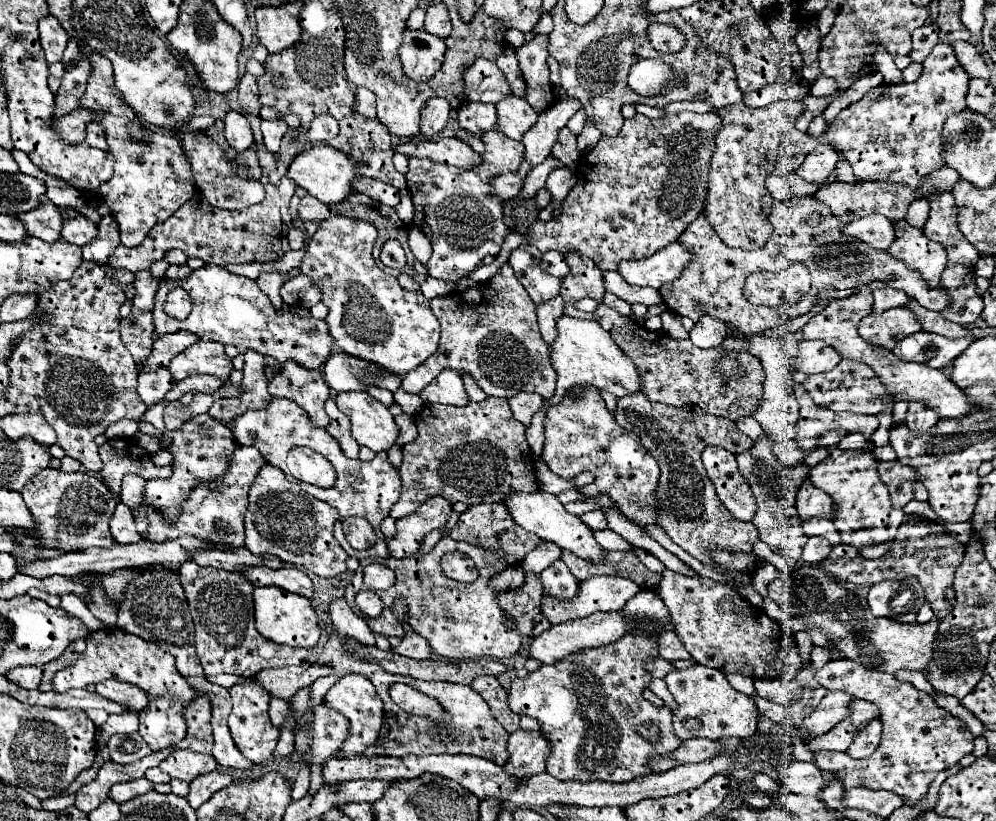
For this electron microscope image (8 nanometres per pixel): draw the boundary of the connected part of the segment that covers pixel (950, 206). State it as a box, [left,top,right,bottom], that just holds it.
[922,191,980,265]

